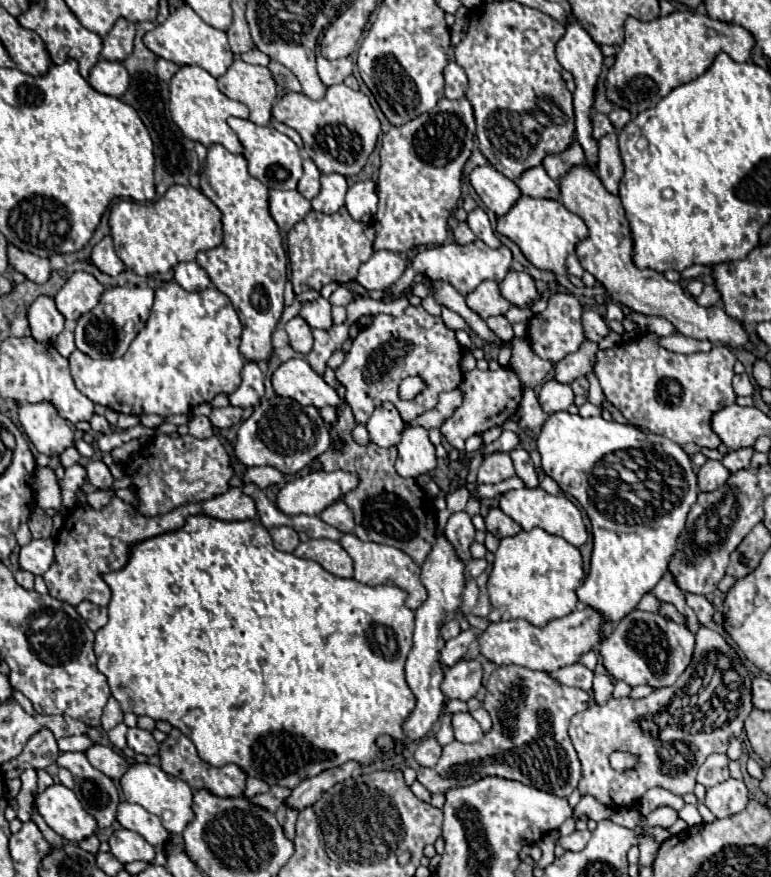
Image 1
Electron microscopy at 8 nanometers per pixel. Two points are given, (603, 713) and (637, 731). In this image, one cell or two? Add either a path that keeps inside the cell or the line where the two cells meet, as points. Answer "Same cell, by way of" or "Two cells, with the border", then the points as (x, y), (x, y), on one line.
Same cell, by way of (621, 723)

